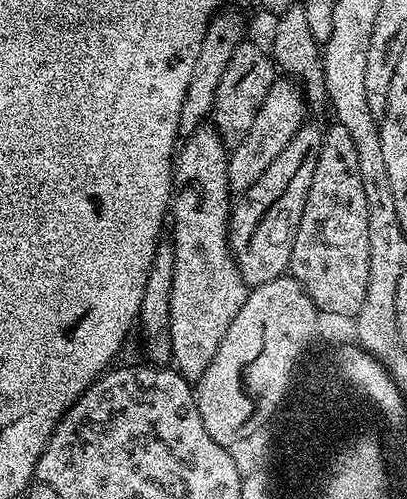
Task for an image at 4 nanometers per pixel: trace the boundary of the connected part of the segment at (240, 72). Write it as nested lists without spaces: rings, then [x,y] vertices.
[[[246,39],[239,47],[235,47],[235,55],[231,55],[231,63],[227,63],[227,71],[223,71],[223,79],[219,79],[219,91],[215,91],[211,124],[221,137],[226,150],[229,151],[239,147],[239,143],[243,143],[247,131],[251,131],[251,123],[255,123],[255,114],[259,112],[259,107],[263,107],[263,99],[267,99],[267,91],[271,91],[273,82],[279,77],[272,56],[266,50],[264,53],[259,46],[252,45],[251,41]]]

